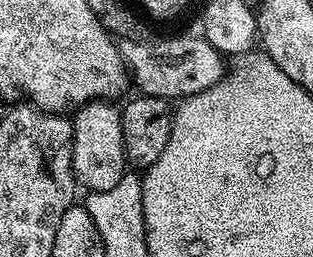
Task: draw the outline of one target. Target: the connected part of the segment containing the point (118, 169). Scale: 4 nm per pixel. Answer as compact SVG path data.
M106 99L82 104L74 113L73 123L73 171L76 181L84 184L87 192L113 190L128 171L125 142L123 141L123 113Z

